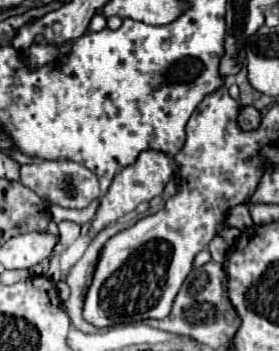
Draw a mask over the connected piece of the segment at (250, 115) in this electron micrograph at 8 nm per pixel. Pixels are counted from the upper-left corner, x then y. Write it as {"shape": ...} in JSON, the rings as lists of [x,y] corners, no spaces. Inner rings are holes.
{"shape":[[[244,107],[238,117],[238,125],[242,131],[254,131],[260,125],[260,113],[254,107]]]}

